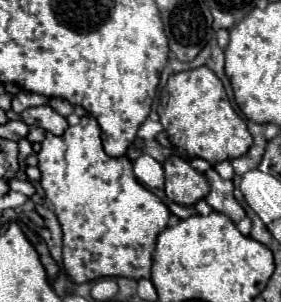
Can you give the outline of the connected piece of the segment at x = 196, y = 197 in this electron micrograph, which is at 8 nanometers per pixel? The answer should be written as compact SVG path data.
M172 155L164 161L166 173L166 197L178 205L194 205L204 199L210 185L202 173L198 173L184 157Z

